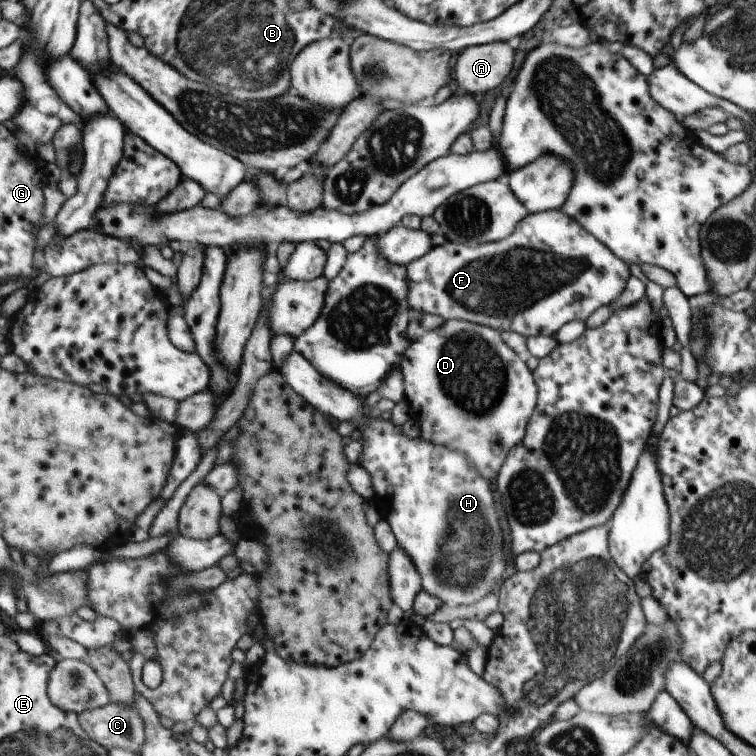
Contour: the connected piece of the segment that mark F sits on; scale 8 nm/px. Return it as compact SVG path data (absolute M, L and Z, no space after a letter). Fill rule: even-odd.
M561 209L529 213L518 222L514 232L502 240L478 246L450 241L436 245L430 253L410 262L406 268L412 313L418 310L444 319L478 322L497 331L513 332L526 338L551 337L572 320L585 321L598 308L614 302L624 292L624 286L631 277L628 263Z

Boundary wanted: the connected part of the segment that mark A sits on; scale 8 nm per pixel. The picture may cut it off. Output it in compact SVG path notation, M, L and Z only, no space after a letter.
M492 42L464 49L456 61L456 89L485 94L500 86L514 64L514 50L506 42Z

